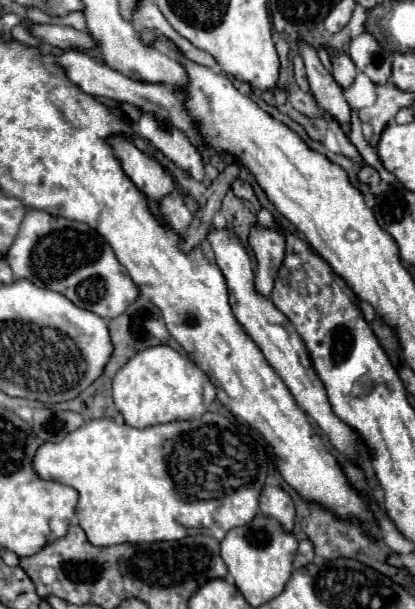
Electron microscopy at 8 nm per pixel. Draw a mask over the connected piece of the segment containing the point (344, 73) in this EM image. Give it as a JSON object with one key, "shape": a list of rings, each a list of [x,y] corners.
{"shape":[[[344,53],[338,57],[332,57],[332,75],[342,89],[348,89],[356,79],[356,65]]]}

